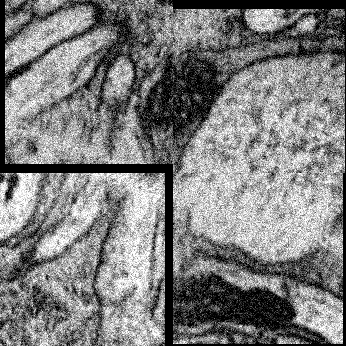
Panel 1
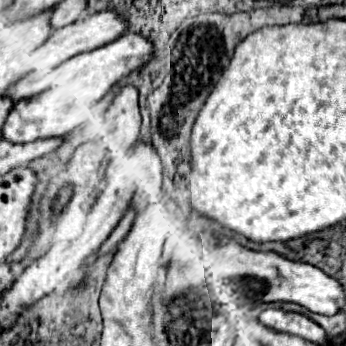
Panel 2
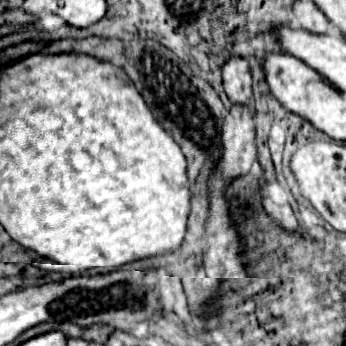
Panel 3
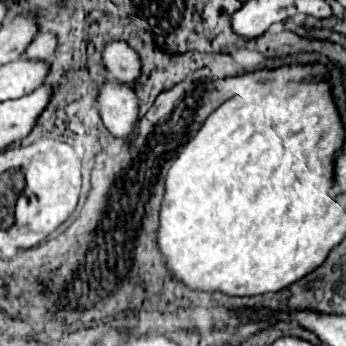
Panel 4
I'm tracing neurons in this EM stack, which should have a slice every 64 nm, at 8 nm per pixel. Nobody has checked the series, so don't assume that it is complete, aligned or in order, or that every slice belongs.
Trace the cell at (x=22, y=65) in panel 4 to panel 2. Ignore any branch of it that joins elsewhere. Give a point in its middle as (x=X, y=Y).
(x=87, y=34)

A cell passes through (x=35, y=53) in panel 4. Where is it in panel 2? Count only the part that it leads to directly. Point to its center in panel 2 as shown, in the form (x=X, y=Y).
(x=72, y=8)

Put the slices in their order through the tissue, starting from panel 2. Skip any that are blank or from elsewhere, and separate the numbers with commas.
2, 1, 3, 4

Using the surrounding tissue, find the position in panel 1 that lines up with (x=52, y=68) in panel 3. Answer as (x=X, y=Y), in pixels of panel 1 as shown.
(x=300, y=75)

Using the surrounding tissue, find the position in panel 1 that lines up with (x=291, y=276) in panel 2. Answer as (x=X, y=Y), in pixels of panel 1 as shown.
(x=304, y=299)

